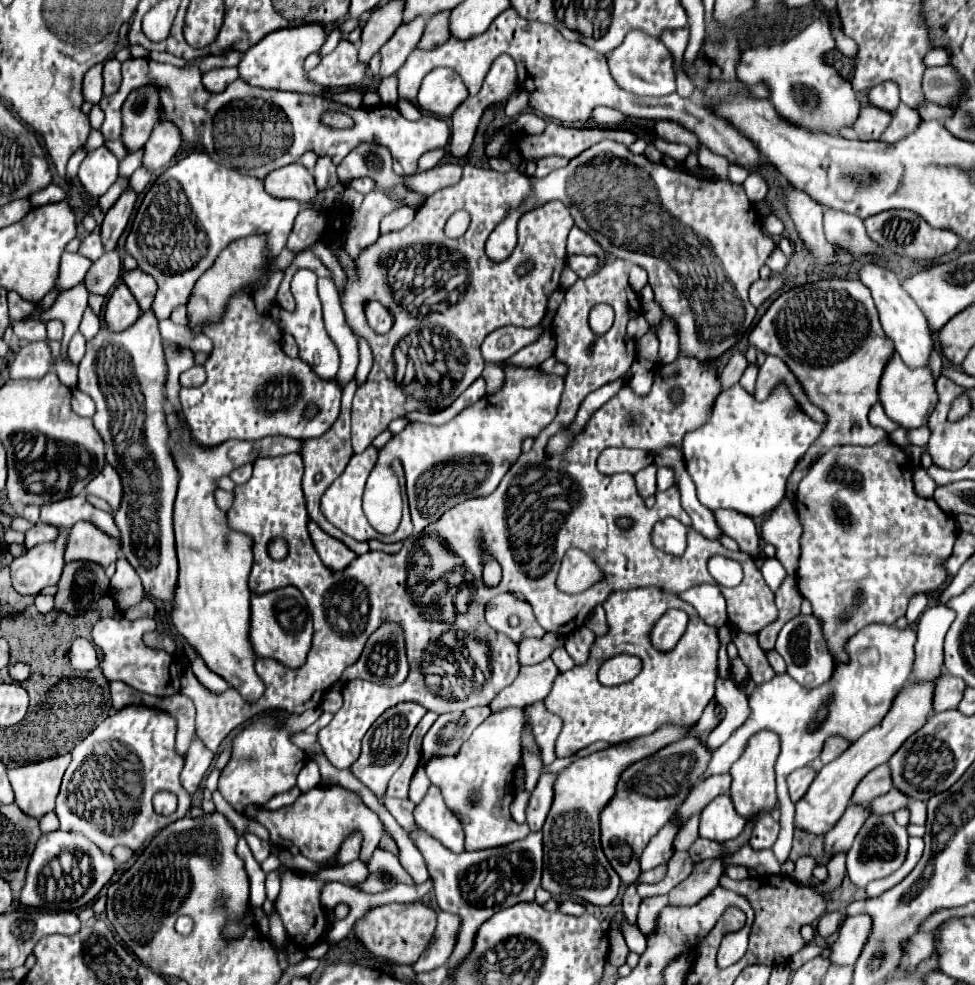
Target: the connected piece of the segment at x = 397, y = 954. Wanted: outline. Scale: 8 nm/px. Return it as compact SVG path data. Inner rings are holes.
M413 902L413 904L392 903L386 906L375 906L365 912L361 920L355 922L353 934L359 942L365 944L365 948L377 956L385 958L393 964L409 964L413 966L427 944L433 938L437 926L437 912L425 902Z

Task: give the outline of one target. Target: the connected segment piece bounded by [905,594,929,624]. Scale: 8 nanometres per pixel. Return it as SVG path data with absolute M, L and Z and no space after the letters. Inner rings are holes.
M915 594L915 596L909 600L909 608L907 608L905 614L907 620L909 620L909 624L913 624L913 622L917 620L917 616L925 610L927 600L929 600L927 594Z

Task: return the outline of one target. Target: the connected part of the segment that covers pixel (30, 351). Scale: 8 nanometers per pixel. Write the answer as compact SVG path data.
M31 342L23 346L9 368L11 380L37 380L51 368L51 350L47 342Z

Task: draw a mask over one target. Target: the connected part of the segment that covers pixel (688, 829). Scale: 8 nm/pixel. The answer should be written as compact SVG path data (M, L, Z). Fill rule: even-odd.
M693 816L693 818L689 818L689 822L677 832L677 836L675 836L675 842L673 842L673 846L675 846L675 852L687 852L687 848L689 848L689 844L693 842L693 840L697 840L697 824L699 824L699 816Z

